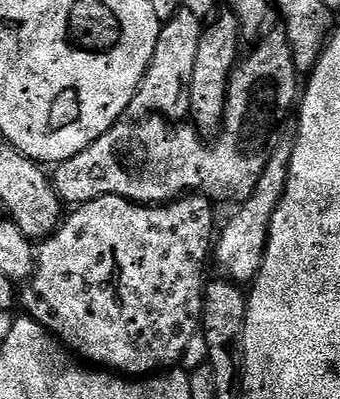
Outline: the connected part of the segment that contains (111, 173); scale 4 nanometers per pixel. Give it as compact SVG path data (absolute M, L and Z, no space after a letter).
M282 30L272 35L264 34L259 44L251 52L242 56L241 62L231 75L231 85L227 94L227 113L221 130L214 136L212 143L206 143L204 136L194 126L172 125L161 115L153 115L138 121L120 121L111 127L93 145L89 145L72 159L58 164L53 171L55 191L64 204L82 205L91 199L106 195L117 195L134 203L162 205L184 195L198 193L212 201L241 205L257 189L265 167L275 151L280 150L279 138L287 118L292 118L301 95L301 72L295 68L291 45Z

